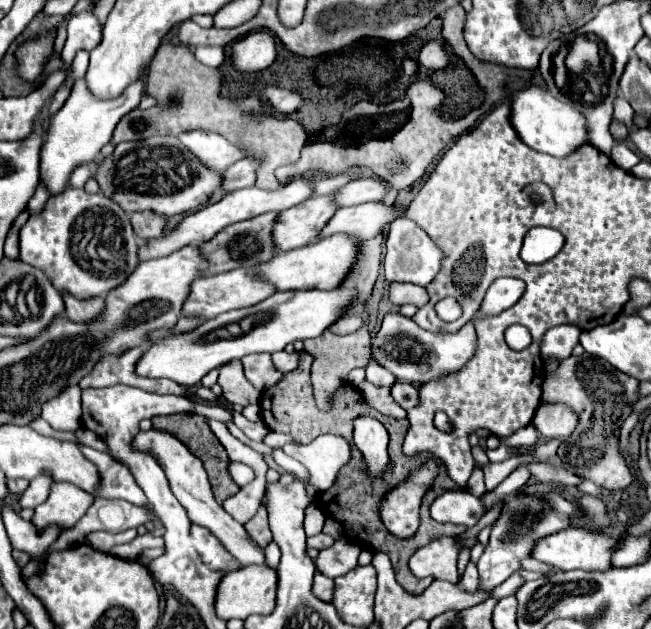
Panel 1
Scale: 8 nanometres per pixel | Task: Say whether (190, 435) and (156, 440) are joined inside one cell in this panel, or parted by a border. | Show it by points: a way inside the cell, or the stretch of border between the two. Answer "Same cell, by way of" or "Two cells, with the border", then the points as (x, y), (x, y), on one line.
Two cells, with the border (153, 427), (177, 436), (178, 440), (181, 440), (182, 444), (204, 463), (214, 498), (218, 504), (222, 505)

